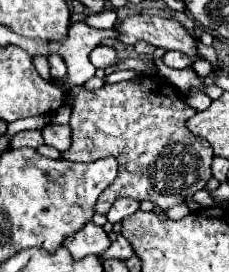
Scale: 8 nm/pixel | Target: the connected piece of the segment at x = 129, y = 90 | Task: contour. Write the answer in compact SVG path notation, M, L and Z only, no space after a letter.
M137 75L131 81L77 93L69 121L73 143L65 159L90 163L113 155L119 161L117 185L99 195L95 213L105 215L119 197L147 199L159 209L169 209L205 189L211 179L213 149L187 129L185 123L193 113L197 111L159 75Z

